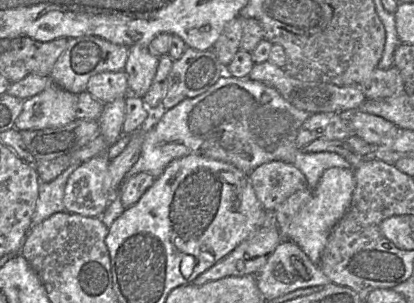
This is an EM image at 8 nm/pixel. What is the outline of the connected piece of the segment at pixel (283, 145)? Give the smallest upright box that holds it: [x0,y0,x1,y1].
[121,76,352,192]

